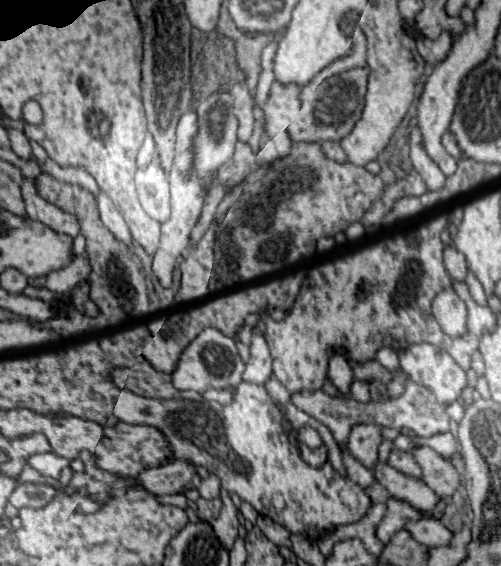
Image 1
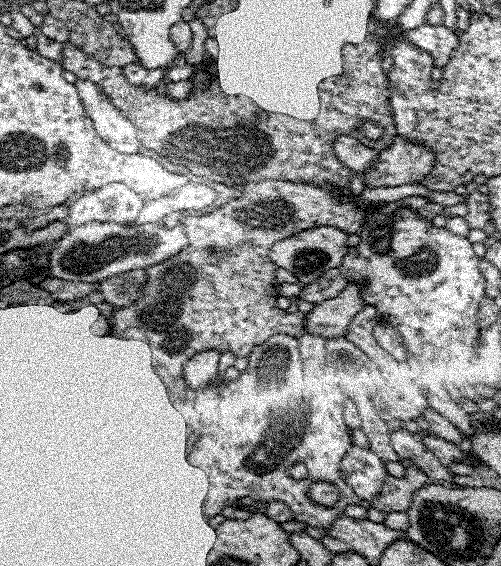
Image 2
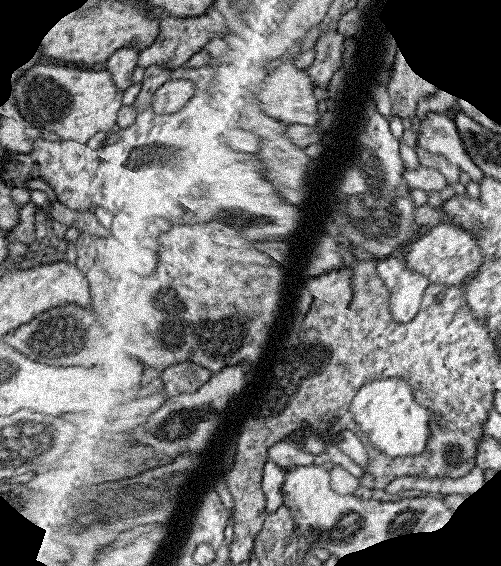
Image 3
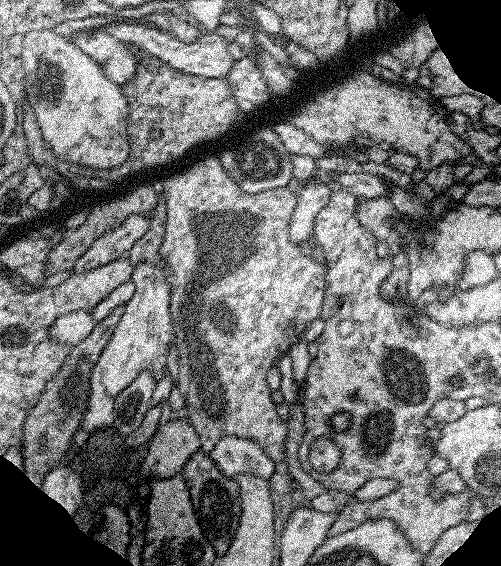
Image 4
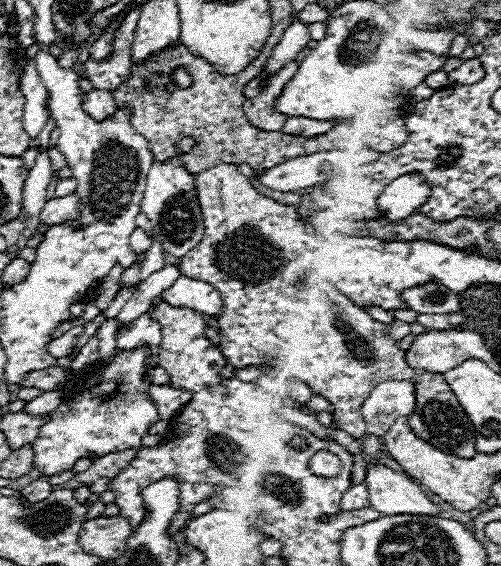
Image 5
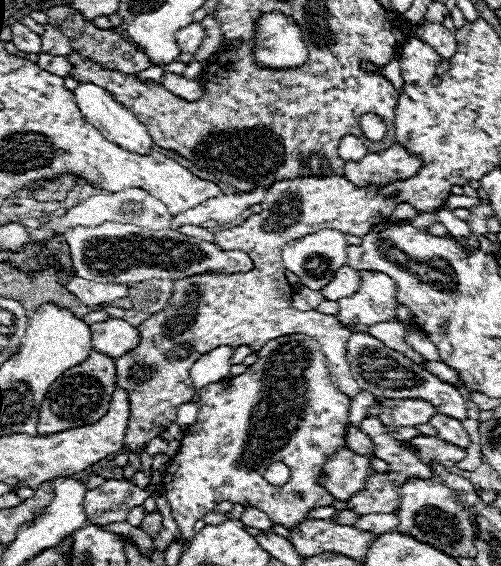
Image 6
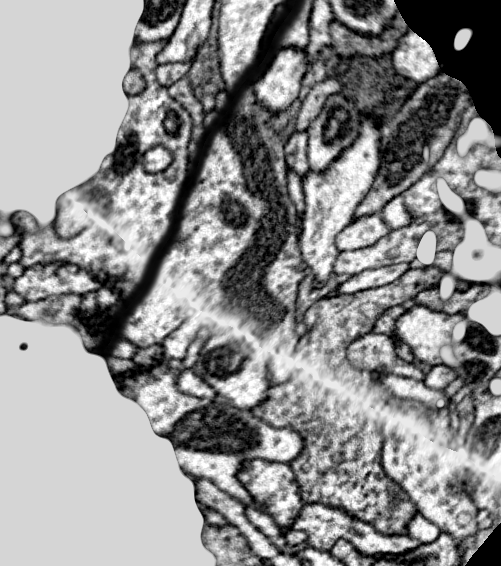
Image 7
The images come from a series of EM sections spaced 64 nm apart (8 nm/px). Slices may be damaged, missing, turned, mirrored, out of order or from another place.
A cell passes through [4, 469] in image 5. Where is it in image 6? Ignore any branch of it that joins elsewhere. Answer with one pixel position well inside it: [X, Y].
[432, 451]

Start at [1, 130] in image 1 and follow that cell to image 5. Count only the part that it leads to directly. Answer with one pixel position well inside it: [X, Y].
[378, 124]

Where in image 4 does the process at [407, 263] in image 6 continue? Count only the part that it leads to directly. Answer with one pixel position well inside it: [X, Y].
[353, 105]

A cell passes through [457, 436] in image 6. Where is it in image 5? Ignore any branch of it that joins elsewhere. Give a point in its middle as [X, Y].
[20, 429]

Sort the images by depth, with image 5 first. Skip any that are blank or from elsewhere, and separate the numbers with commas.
5, 4, 7, 1, 3, 2, 6

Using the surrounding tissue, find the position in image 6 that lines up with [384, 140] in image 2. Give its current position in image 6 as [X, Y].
[385, 138]

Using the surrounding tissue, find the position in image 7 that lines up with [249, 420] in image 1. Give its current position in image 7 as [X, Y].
[161, 395]

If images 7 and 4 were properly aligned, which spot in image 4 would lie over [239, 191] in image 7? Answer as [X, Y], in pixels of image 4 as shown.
[223, 348]

